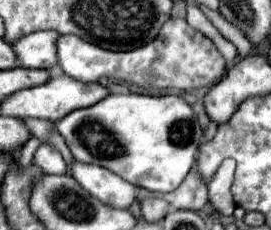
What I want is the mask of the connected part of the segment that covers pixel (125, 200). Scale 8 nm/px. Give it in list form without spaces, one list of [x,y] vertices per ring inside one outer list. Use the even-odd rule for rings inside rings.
[[[73,163],[71,177],[95,199],[103,201],[105,205],[119,207],[119,209],[129,209],[137,197],[135,185],[127,183],[125,179],[117,177],[109,169],[97,167],[97,165],[87,165],[87,163]]]

